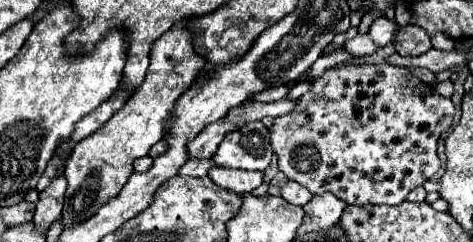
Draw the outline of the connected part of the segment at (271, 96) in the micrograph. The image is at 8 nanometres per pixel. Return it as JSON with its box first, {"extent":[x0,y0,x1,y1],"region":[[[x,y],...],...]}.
{"extent":[250,84,288,102],"region":[[[282,84],[282,86],[274,86],[274,88],[266,88],[258,94],[252,94],[250,100],[256,100],[256,102],[276,102],[276,100],[282,100],[286,94],[288,94],[288,84]]]}

